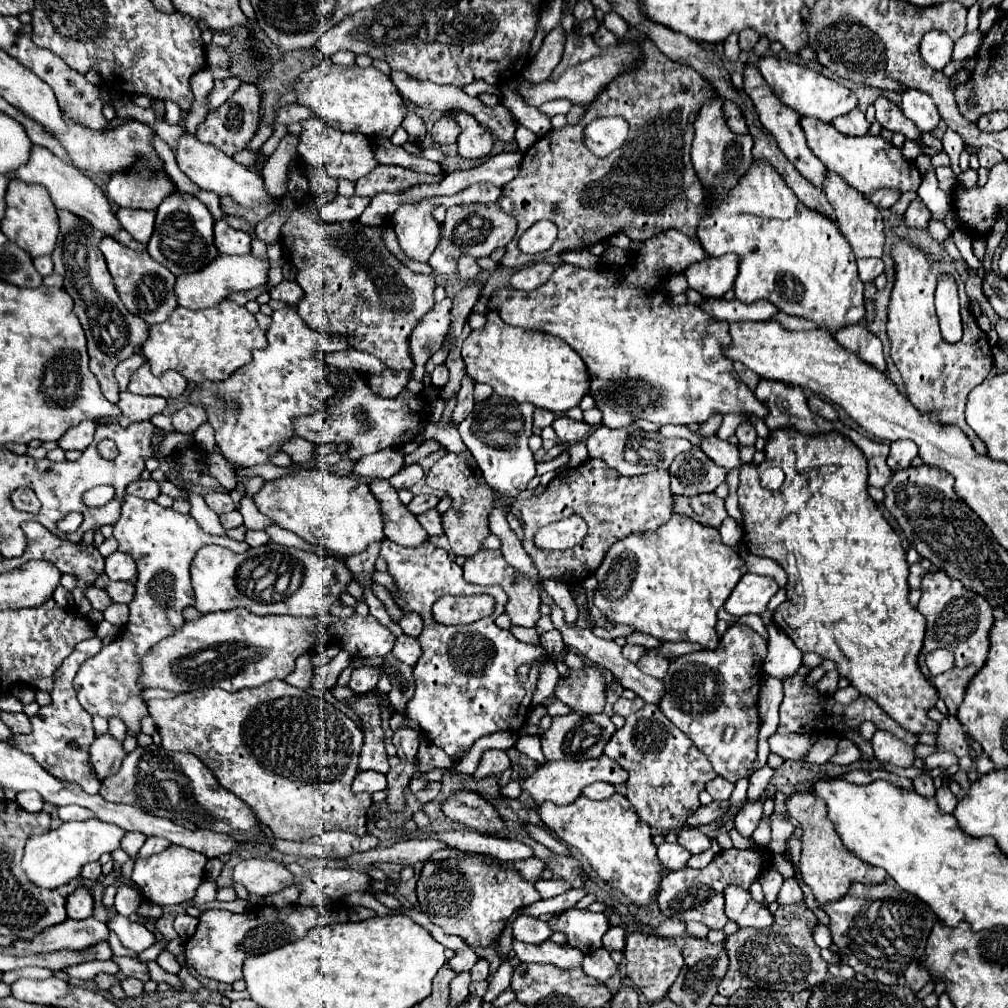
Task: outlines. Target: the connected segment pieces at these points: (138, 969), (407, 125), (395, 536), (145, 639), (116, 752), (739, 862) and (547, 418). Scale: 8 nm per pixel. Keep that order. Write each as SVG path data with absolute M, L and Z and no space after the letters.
M113 957L113 961L121 967L121 973L125 973L127 977L137 977L141 979L143 983L149 981L149 969L147 965L131 959L131 957Z
M413 111L407 113L407 117L403 121L403 129L409 133L409 141L411 143L419 143L419 141L425 139L425 123Z
M371 481L369 483L371 493L381 505L383 525L385 525L385 537L393 543L399 543L403 547L417 547L419 543L427 541L427 533L423 527L419 527L419 521L413 513L407 511L407 507L397 497L397 489L389 485L389 481Z
M125 497L121 517L113 525L113 537L119 541L119 551L129 553L137 563L135 599L129 603L131 615L123 633L109 645L105 645L95 657L87 659L75 677L77 699L91 715L105 719L119 717L127 725L127 735L137 737L141 733L141 719L147 717L147 703L141 699L145 687L137 681L141 675L141 657L147 655L161 639L183 627L183 609L195 603L189 565L195 553L205 545L221 545L233 553L247 551L245 541L233 541L229 537L217 537L205 533L191 515L175 513L155 501L139 497Z
M109 733L97 737L89 749L89 763L99 781L107 779L109 775L115 775L123 759L125 759L123 745L115 743L115 739L111 739Z
M729 849L715 855L715 859L705 869L679 869L671 871L663 877L659 885L657 905L665 917L677 919L677 921L699 921L705 923L709 929L723 929L723 925L729 921L723 911L723 891L727 885L739 885L749 889L751 881L761 873L761 867L765 861L771 861L773 853L767 849Z
M535 409L535 427L543 429L543 427L549 427L555 419L555 413L551 411L545 411L545 409Z

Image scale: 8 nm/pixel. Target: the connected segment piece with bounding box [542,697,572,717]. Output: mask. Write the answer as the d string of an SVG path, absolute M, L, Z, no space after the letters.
M550 697L545 699L542 705L547 706L547 712L552 717L557 715L565 715L572 712L567 705L559 700L551 699Z

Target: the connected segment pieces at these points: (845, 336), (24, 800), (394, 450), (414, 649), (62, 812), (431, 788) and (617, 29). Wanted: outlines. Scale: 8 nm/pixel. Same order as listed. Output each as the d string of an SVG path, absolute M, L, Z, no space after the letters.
M863 323L839 329L835 333L835 339L843 347L847 347L853 353L857 353L859 357L863 357L869 365L877 367L879 371L887 371L885 359L883 359L883 351L881 351L881 341Z
M23 791L23 793L19 793L17 795L17 803L25 809L25 811L31 811L31 813L35 813L35 811L41 811L43 809L43 799L41 799L41 795L37 793L37 791Z
M389 447L375 455L367 455L355 463L353 473L363 479L389 479L405 465L405 453L401 447Z
M401 635L393 647L393 655L397 659L401 659L403 663L407 665L415 665L421 657L421 645L415 637L409 637L409 635Z
M67 805L59 807L59 817L63 822L67 821L85 821L95 816L87 808L78 805Z
M431 781L425 789L421 789L421 791L417 791L415 793L415 797L417 797L417 801L421 801L421 803L427 803L427 801L433 801L437 795L439 795L439 791L441 791L441 783L437 783L437 781Z
M607 13L605 15L605 23L603 23L611 33L615 33L617 37L625 37L625 33L627 33L627 23L619 17L619 15L615 15L615 13Z

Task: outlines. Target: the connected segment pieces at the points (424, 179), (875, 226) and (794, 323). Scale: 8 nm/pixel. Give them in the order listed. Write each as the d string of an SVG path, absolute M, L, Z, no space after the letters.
M379 165L375 171L367 173L363 179L355 183L355 195L359 197L375 197L377 193L399 193L403 187L417 184L435 184L443 180L441 174L415 173L411 169L399 165Z
M827 171L825 181L823 181L823 193L827 195L833 211L837 225L841 233L849 239L853 253L857 259L861 257L881 257L883 247L885 247L885 233L883 233L883 217L879 207L875 207L871 201L867 201L859 191L855 191L851 185L847 185L837 173Z
M779 313L773 319L779 321L779 323L783 323L783 327L787 327L791 331L801 331L801 329L813 329L813 327L817 327L817 323L813 323L809 319L795 317L795 315L787 315L787 313Z

